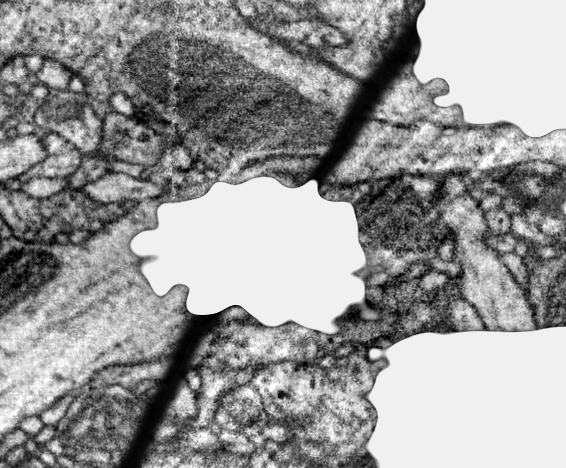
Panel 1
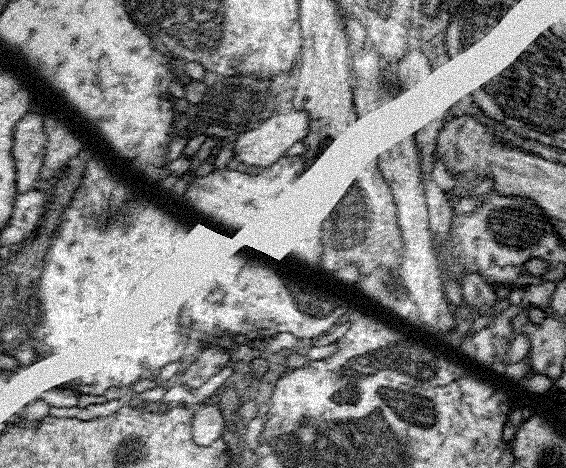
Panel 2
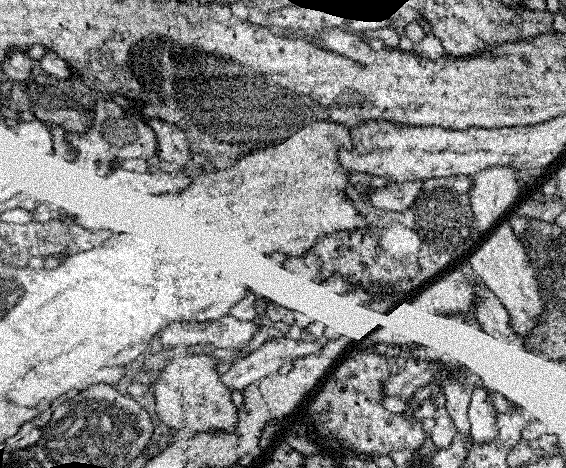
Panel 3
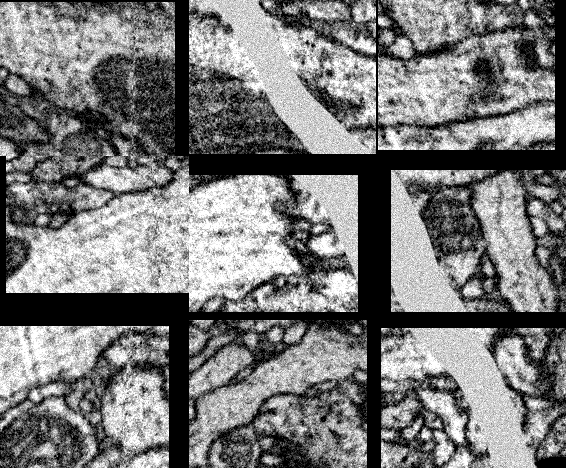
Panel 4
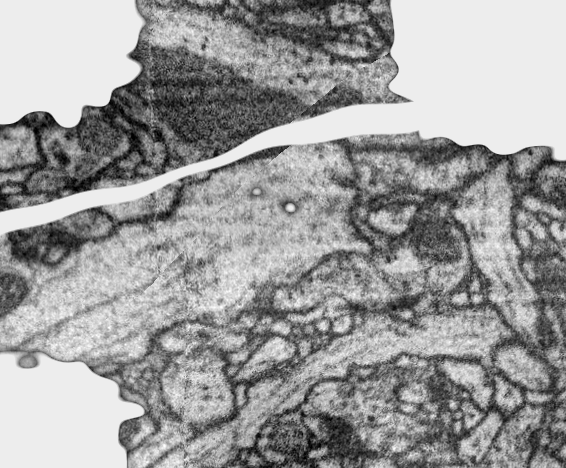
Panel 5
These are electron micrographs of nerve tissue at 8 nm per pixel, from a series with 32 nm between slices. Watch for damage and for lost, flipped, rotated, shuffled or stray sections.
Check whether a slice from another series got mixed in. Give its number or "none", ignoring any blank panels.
2

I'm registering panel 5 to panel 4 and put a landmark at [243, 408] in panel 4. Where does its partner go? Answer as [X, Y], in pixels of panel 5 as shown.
[290, 394]

